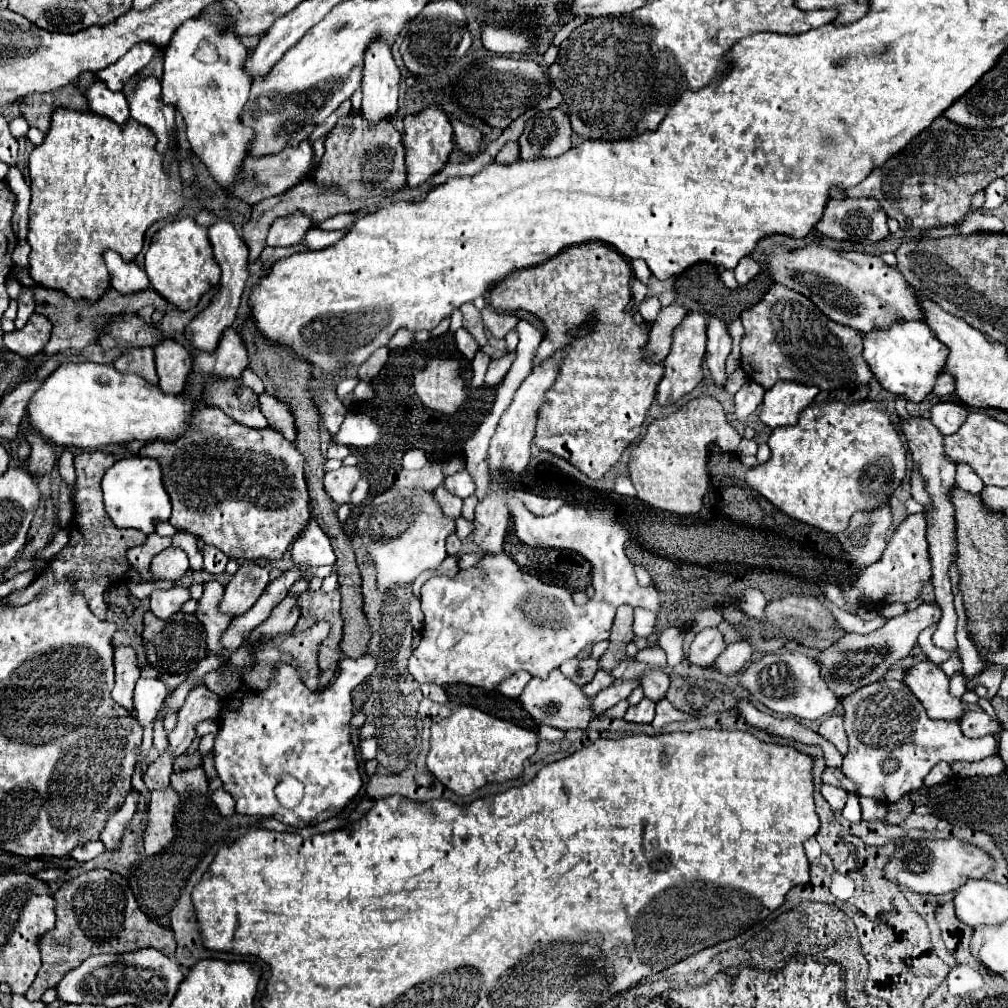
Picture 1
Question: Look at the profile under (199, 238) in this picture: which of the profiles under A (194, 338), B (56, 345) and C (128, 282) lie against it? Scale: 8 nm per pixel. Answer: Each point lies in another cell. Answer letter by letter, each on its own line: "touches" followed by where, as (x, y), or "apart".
A: touches (214, 256)
B: touches (161, 296)
C: touches (147, 277)

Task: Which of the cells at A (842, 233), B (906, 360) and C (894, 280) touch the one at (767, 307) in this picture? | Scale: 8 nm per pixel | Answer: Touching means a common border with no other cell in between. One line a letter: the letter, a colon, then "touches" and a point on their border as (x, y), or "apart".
A: apart
B: touches (862, 357)
C: touches (819, 308)

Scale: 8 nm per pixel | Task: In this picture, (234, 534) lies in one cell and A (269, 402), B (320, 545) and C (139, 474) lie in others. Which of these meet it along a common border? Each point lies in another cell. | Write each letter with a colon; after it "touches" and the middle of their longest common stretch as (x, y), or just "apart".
A: touches (281, 435)
B: touches (300, 531)
C: touches (162, 481)

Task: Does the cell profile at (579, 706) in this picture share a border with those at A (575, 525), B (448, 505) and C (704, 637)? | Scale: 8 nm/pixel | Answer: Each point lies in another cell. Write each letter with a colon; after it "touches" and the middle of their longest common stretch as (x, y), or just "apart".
A: touches (548, 674)
B: apart
C: apart

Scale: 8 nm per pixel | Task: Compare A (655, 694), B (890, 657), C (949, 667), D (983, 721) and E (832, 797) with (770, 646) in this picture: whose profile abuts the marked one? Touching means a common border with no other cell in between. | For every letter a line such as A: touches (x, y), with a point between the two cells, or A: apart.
A: apart
B: touches (834, 643)
C: apart
D: apart
E: apart

